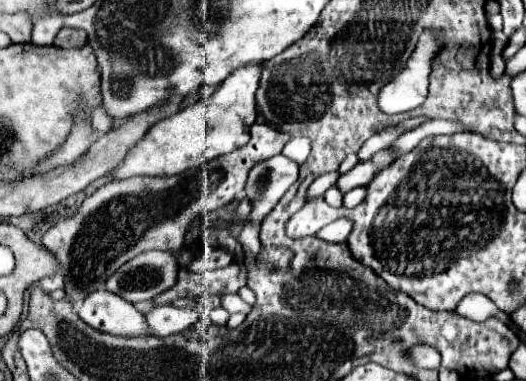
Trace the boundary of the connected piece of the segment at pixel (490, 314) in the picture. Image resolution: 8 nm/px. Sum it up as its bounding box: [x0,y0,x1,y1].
[455,294,509,322]

